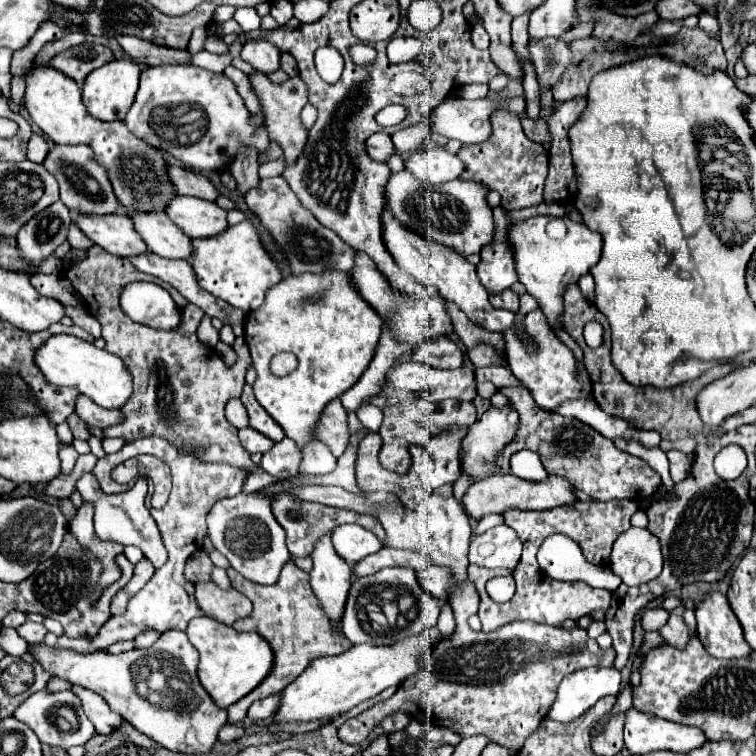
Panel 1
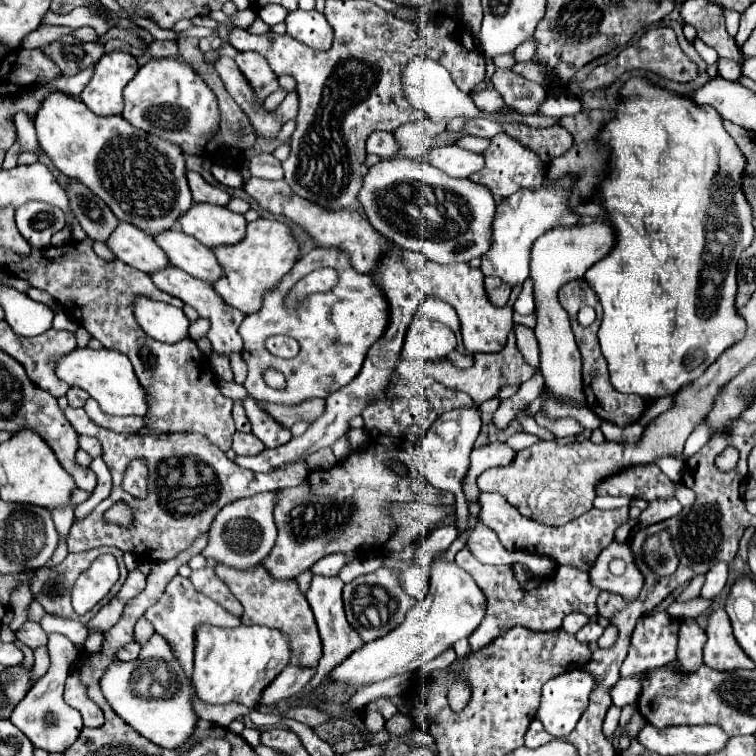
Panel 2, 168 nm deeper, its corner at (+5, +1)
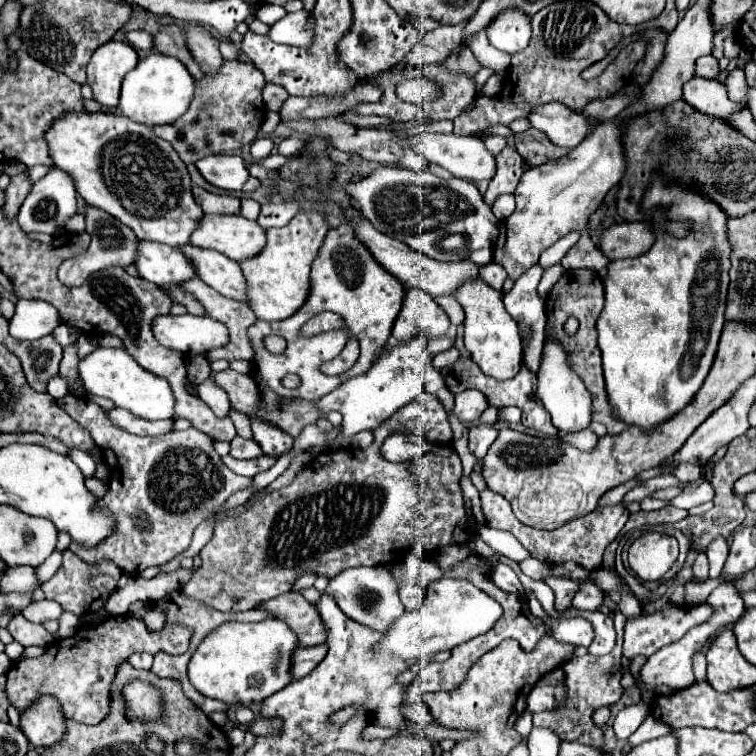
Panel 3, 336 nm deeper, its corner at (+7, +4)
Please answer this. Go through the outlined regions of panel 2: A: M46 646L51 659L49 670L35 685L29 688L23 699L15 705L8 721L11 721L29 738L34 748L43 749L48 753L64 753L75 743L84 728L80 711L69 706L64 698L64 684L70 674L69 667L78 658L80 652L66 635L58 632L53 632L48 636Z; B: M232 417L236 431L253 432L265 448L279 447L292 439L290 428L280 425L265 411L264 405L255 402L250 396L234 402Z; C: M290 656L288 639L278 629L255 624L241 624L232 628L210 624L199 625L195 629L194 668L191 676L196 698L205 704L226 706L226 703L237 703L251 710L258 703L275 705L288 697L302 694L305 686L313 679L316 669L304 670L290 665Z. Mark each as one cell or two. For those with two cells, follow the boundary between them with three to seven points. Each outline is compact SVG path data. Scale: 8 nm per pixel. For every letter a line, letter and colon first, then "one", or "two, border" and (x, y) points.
A: one
B: two, border (242, 401), (245, 415), (252, 431)
C: two, border (289, 664), (260, 692), (260, 702)

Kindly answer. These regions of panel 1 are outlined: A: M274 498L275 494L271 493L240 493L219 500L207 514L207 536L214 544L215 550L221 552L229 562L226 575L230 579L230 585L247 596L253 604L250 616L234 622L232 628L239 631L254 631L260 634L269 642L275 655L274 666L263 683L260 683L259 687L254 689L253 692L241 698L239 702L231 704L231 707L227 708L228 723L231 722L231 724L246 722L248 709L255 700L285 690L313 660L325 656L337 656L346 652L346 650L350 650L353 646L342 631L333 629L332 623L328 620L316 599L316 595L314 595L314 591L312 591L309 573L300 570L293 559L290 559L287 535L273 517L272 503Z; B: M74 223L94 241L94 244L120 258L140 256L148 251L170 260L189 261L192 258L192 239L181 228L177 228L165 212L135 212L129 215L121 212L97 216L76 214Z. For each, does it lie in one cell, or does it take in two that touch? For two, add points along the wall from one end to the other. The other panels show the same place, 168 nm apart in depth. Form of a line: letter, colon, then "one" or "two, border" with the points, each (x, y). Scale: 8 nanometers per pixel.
A: two, border (289, 559), (283, 564), (276, 581), (270, 584), (256, 583), (233, 567), (229, 567)
B: two, border (129, 215), (134, 230), (149, 250)

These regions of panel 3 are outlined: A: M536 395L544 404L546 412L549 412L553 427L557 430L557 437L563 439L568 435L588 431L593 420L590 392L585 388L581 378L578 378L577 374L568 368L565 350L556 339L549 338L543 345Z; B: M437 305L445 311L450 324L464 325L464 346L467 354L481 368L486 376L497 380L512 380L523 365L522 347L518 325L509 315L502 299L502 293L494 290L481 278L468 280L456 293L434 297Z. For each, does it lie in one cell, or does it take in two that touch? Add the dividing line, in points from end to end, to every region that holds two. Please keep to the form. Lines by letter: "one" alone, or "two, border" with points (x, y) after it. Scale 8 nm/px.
A: one
B: two, border (452, 295), (462, 308), (464, 324)

